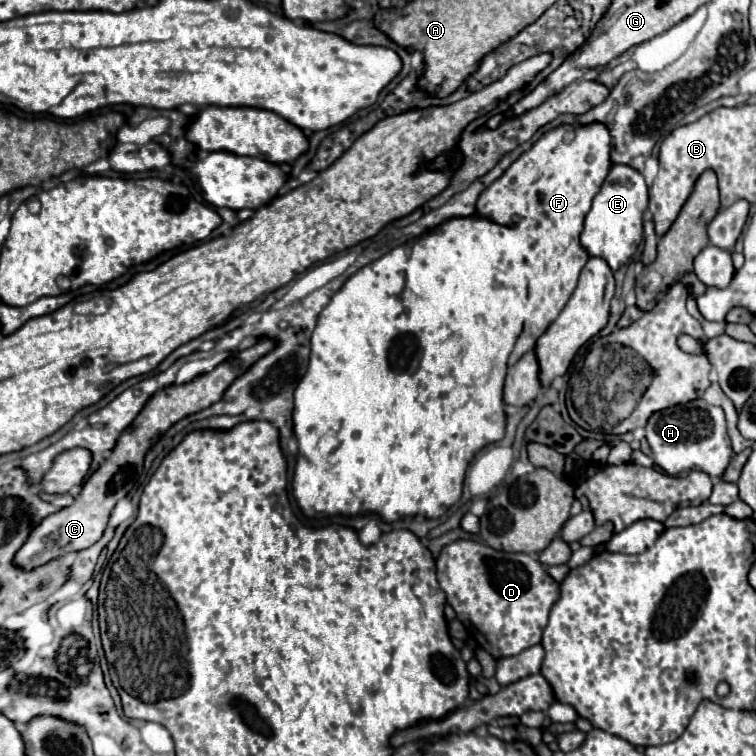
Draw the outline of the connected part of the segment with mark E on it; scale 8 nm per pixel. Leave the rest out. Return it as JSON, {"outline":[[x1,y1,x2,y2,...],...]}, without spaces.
{"outline":[[614,164,592,200,592,208,586,214,584,230,580,236,582,246,590,256,600,256,612,270,626,264,642,242,642,216,648,208,648,186,640,172,626,164]]}

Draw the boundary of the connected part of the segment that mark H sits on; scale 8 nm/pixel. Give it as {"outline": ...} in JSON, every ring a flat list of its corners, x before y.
{"outline":[[690,400,684,404,676,404,672,408,654,412,646,424,646,440,650,444,654,462,666,474,680,474,684,470,700,468,714,478,724,474,732,458,730,438,726,434,726,420,722,410,706,410,704,400]]}

